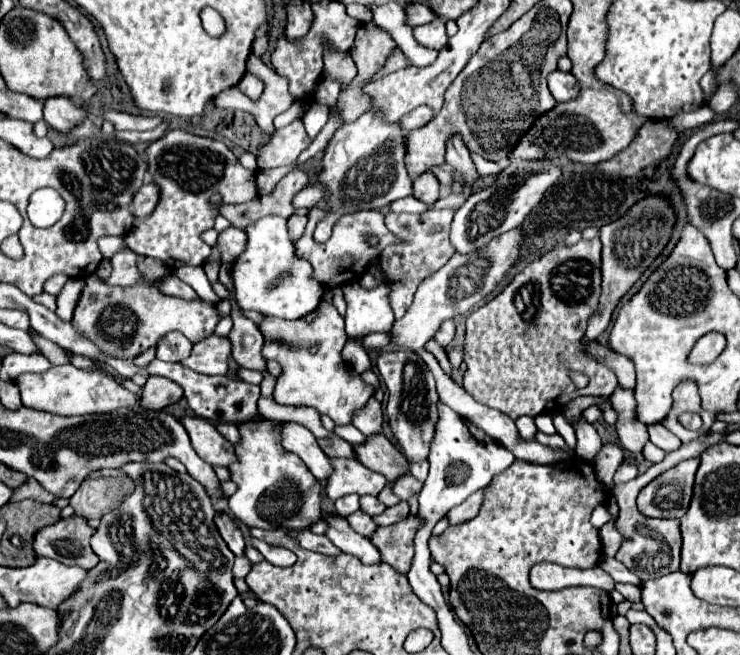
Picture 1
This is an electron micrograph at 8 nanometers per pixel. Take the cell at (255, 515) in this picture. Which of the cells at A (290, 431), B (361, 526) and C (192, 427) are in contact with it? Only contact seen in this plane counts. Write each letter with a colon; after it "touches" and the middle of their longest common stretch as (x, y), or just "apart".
A: touches (295, 454)
B: apart
C: touches (235, 457)

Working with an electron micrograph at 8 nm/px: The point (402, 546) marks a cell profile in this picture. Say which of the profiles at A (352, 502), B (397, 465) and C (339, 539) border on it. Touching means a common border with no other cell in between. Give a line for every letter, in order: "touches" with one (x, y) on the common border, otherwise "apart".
A: apart
B: apart
C: touches (376, 548)

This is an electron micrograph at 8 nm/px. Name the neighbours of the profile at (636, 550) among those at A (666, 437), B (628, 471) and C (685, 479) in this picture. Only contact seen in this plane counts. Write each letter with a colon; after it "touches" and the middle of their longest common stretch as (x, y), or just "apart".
A: touches (675, 449)
B: touches (627, 480)
C: touches (650, 482)

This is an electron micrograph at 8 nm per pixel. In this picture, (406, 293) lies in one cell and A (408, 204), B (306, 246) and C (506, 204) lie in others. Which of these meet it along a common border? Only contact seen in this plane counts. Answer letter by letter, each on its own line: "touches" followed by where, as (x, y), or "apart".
A: touches (405, 212)
B: touches (390, 232)
C: touches (449, 233)

